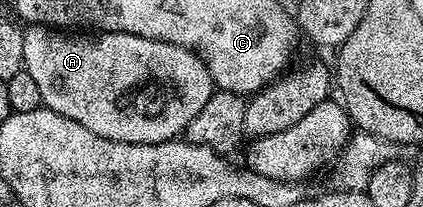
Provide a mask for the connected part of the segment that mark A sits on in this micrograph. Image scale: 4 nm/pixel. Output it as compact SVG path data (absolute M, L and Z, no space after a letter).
M29 25L22 30L23 35L23 61L27 73L31 73L35 85L39 88L39 97L42 104L49 110L67 117L71 121L79 121L83 129L91 129L91 133L99 133L99 137L107 137L111 141L123 141L124 143L162 143L168 139L176 139L188 127L190 121L211 101L214 93L213 78L206 69L204 61L193 51L183 49L174 43L164 43L158 39L148 39L132 35L126 31L103 31L100 33L62 33L60 30L44 25Z

